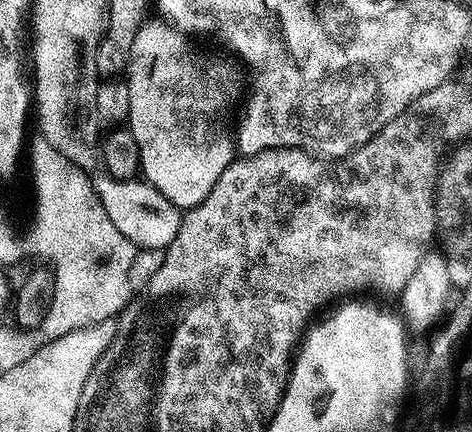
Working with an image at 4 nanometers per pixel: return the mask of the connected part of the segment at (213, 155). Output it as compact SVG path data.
M145 21L135 33L134 43L127 50L127 82L131 93L127 130L133 134L138 145L140 174L144 182L159 189L159 193L177 208L188 209L199 205L203 197L207 197L215 181L219 181L223 169L234 162L235 139L231 134L231 123L229 127L225 118L233 107L237 90L240 87L242 90L242 68L236 62L228 63L225 59L192 51L189 48L190 40L176 27L164 21L156 22Z

